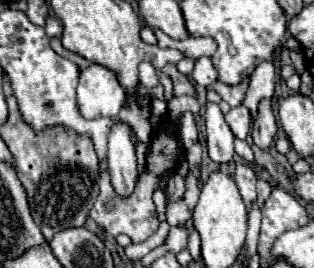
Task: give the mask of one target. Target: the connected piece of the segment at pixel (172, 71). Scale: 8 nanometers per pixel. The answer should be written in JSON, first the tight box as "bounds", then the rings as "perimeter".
{"bounds":[161,64,195,96],"perimeter":[[[175,64],[163,66],[161,72],[171,78],[171,82],[173,82],[173,94],[175,94],[175,96],[181,96],[181,94],[191,94],[191,96],[195,96],[195,88],[193,88],[191,80],[189,80],[185,74],[181,74],[181,72],[175,68]]]}

